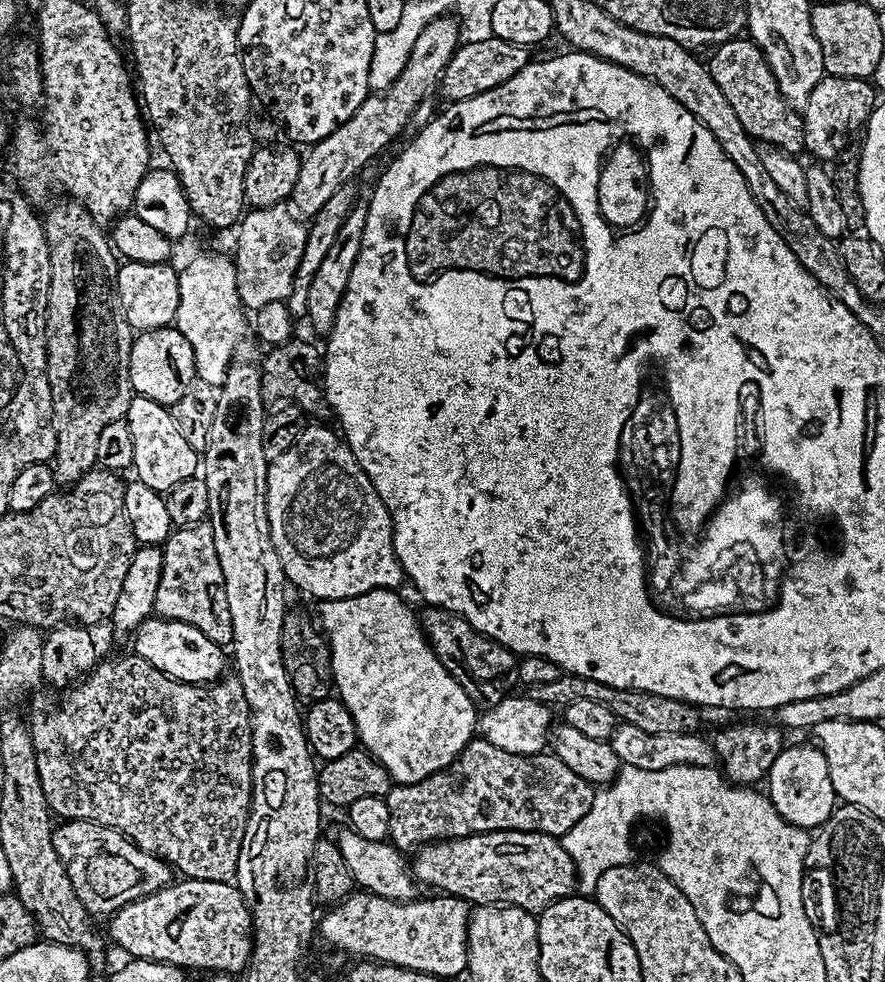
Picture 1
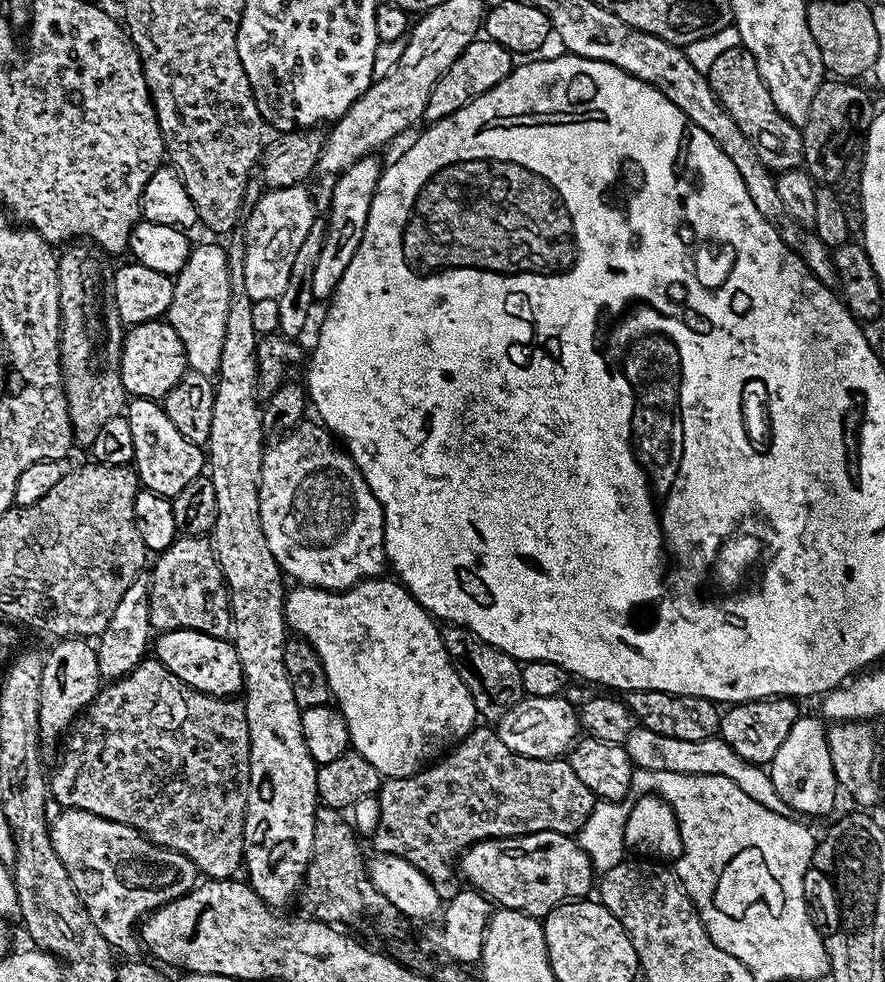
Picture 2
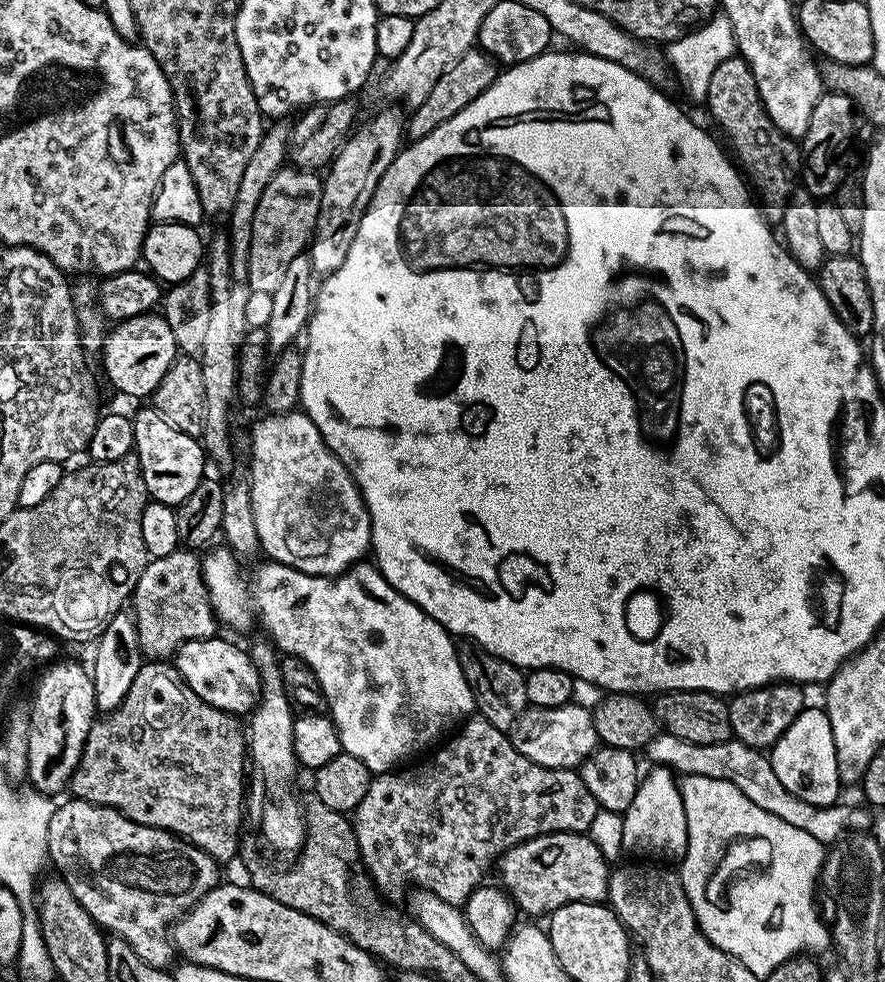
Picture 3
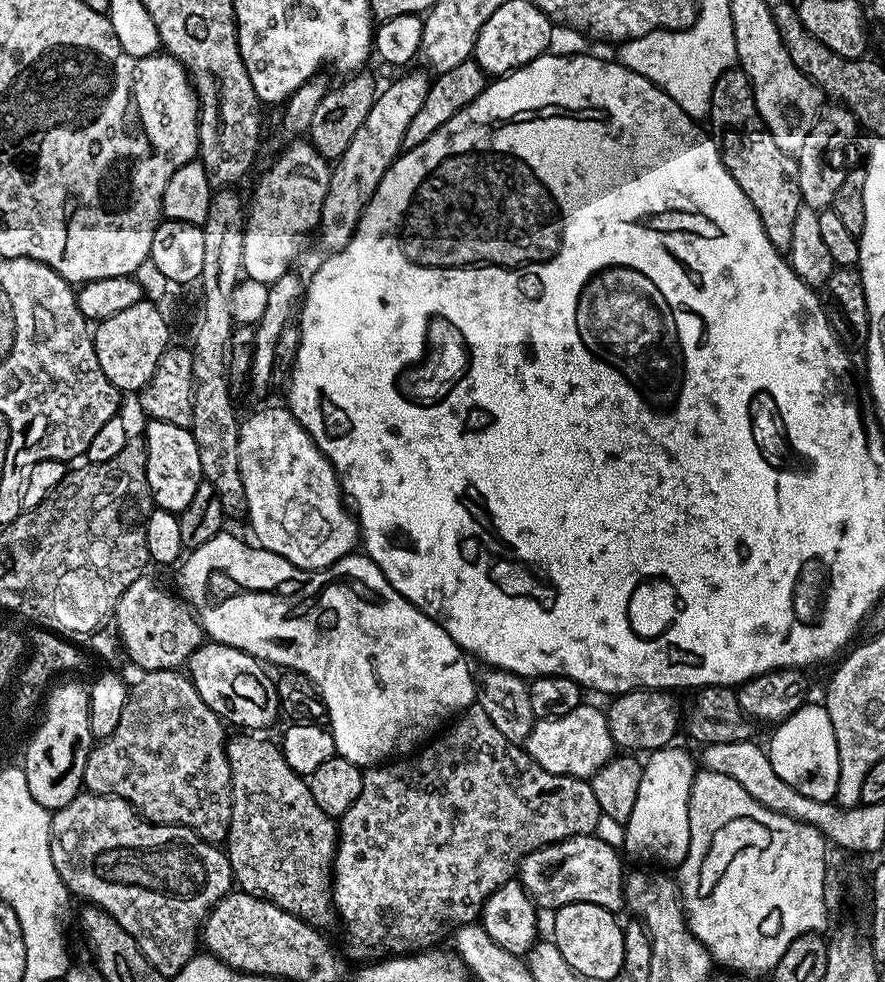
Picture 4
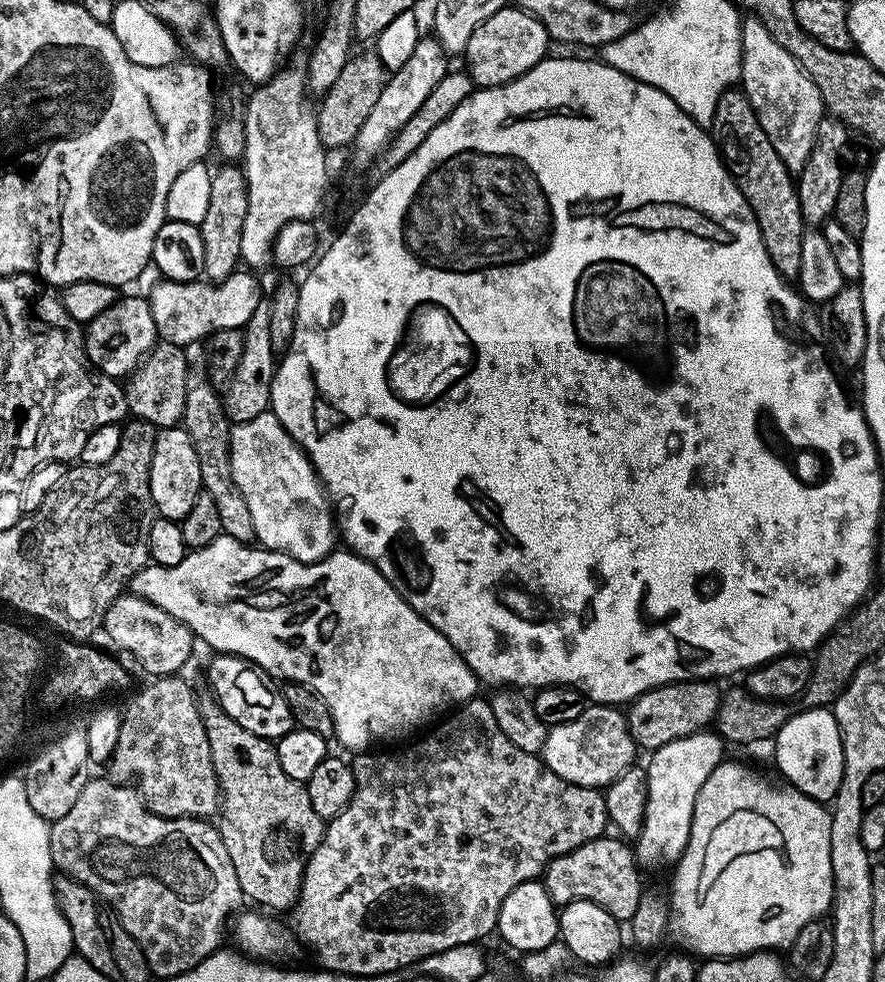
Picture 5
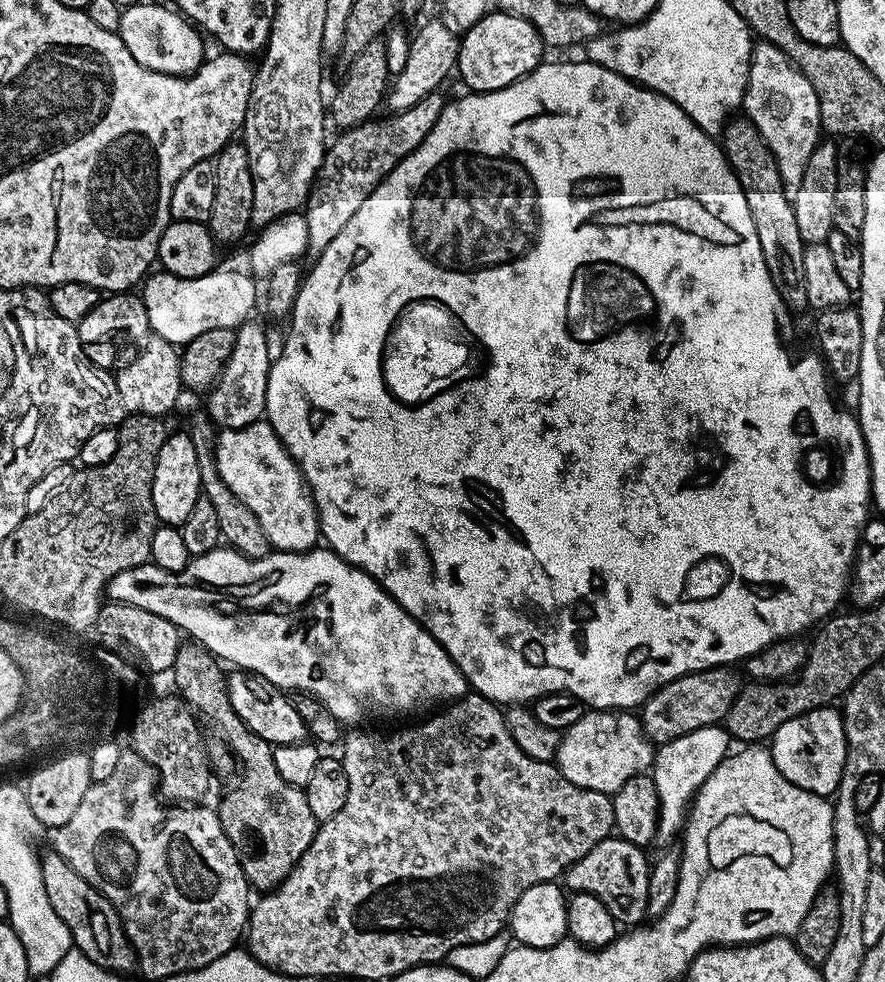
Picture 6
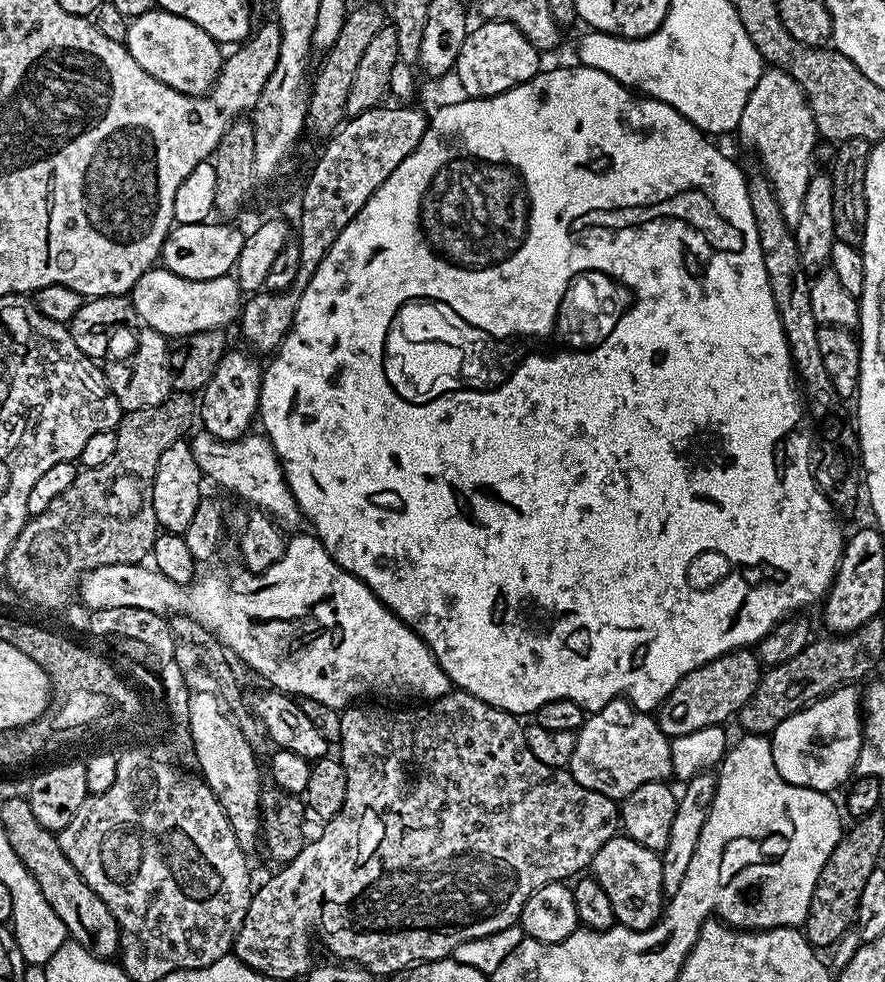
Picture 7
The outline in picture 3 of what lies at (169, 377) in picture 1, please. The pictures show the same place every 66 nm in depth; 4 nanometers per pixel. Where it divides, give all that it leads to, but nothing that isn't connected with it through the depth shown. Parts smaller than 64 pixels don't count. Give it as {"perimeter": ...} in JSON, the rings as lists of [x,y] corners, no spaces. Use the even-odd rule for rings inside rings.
{"perimeter":[[[155,311],[144,312],[134,318],[126,318],[104,337],[102,355],[104,372],[108,380],[120,392],[128,396],[151,397],[153,390],[166,378],[166,370],[175,362],[178,349],[174,342],[174,330],[165,322],[163,315]]]}

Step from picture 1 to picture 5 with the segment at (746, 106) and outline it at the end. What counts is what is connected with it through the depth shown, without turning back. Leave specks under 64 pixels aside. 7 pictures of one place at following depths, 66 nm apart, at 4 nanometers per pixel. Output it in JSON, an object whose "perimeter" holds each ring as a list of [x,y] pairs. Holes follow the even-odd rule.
{"perimeter":[[[733,86],[720,95],[710,128],[713,133],[720,132],[718,147],[724,166],[758,222],[762,246],[766,246],[766,254],[770,254],[770,262],[774,262],[774,270],[778,270],[785,280],[795,281],[802,266],[802,238],[806,225],[793,173],[788,171],[782,158],[778,158],[778,150],[770,146],[766,130],[762,130],[746,94],[739,87]]]}

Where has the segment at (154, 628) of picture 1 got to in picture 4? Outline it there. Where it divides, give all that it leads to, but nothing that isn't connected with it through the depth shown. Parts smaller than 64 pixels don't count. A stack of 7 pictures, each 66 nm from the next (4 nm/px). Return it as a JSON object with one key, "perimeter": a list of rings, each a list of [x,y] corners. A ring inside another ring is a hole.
{"perimeter":[[[205,642],[188,659],[186,675],[198,690],[202,702],[214,710],[229,725],[237,724],[240,730],[268,728],[281,715],[276,681],[263,672],[261,661],[237,648],[225,644]]]}

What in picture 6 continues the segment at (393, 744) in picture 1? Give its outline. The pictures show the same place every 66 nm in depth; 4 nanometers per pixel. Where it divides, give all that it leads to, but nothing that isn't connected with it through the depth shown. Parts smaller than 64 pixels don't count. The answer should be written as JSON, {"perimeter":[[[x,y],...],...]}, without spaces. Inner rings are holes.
{"perimeter":[[[221,546],[189,559],[188,565],[181,572],[167,572],[151,562],[139,564],[130,570],[122,570],[122,574],[114,574],[114,578],[108,583],[106,596],[109,601],[138,606],[138,610],[150,610],[150,614],[158,614],[174,622],[174,626],[179,628],[181,633],[188,635],[189,632],[205,653],[211,654],[225,665],[233,664],[231,666],[233,669],[260,676],[267,684],[272,684],[276,688],[292,692],[309,692],[311,696],[317,696],[326,706],[326,710],[330,710],[330,714],[334,714],[334,718],[338,718],[344,726],[359,725],[356,723],[367,716],[412,716],[415,712],[427,713],[437,706],[447,705],[461,696],[469,695],[470,692],[468,680],[460,673],[450,654],[446,654],[444,647],[414,617],[406,614],[406,610],[402,610],[398,602],[394,602],[390,593],[373,576],[366,574],[361,568],[346,563],[337,552],[333,552],[327,546],[317,546],[306,552],[272,550],[257,560],[251,560],[235,548]]]}

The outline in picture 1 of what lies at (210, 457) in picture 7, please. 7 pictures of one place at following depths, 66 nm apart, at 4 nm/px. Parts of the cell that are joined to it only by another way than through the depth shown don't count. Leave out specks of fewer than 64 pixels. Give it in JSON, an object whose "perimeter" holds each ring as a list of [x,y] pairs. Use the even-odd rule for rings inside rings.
{"perimeter":[[[305,427],[296,445],[270,461],[266,478],[269,534],[284,567],[287,583],[316,596],[317,601],[341,600],[375,588],[399,589],[406,577],[394,554],[392,513],[362,470],[347,444],[328,428]]]}

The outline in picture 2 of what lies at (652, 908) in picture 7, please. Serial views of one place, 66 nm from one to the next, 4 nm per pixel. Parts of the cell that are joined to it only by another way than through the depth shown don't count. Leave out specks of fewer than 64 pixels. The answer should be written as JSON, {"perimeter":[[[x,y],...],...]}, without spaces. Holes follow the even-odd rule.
{"perimeter":[[[531,832],[525,836],[502,836],[472,844],[458,857],[458,872],[469,880],[471,887],[488,897],[493,905],[525,912],[528,916],[543,918],[559,904],[584,898],[594,888],[594,869],[590,858],[582,850],[579,839],[566,832]]]}

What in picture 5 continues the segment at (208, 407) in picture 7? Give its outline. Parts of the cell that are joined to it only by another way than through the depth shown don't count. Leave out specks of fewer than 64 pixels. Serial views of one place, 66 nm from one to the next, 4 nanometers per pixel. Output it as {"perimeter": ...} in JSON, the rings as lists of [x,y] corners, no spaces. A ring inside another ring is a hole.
{"perimeter":[[[261,302],[258,310],[250,314],[250,322],[244,325],[244,345],[242,358],[234,370],[231,380],[227,381],[223,389],[225,414],[232,424],[250,422],[250,418],[258,418],[258,414],[269,411],[272,402],[272,383],[276,377],[278,354],[273,350],[270,342],[270,306]]]}

